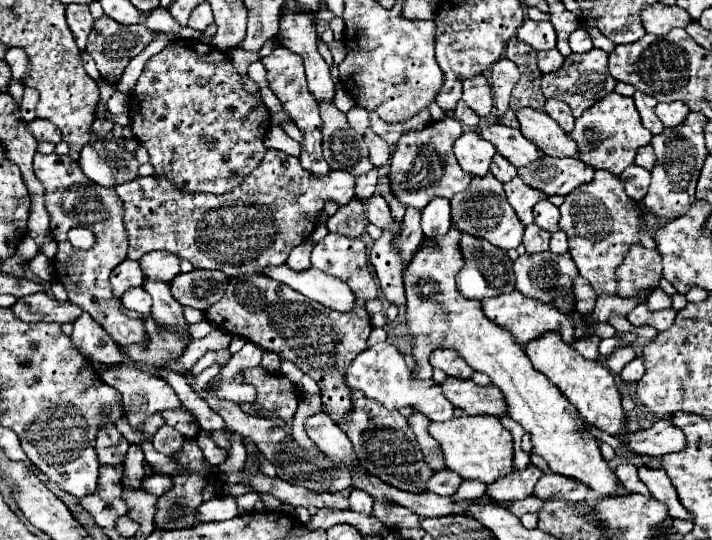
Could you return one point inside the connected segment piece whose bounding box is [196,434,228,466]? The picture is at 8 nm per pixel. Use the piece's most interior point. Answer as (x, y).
(214, 455)

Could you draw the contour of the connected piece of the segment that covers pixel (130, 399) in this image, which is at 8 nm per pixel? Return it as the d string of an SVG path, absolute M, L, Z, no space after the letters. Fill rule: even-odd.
M120 364L120 366L110 366L108 370L104 370L104 374L100 374L102 380L106 384L110 384L112 388L116 388L122 398L124 398L124 410L126 410L126 420L132 428L138 428L138 424L142 424L150 414L154 412L162 412L162 410L180 410L184 408L182 402L178 400L176 392L172 390L172 386L160 378L160 376L152 376L152 374L146 374L134 366L126 366L126 364Z

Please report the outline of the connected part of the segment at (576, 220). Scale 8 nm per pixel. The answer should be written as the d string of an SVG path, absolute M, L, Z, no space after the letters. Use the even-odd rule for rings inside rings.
M596 172L594 180L582 184L574 192L570 192L560 206L560 230L566 232L570 250L568 254L576 262L580 276L590 282L594 292L618 296L618 284L614 278L616 268L626 258L630 246L640 244L640 224L644 222L642 208L630 200L624 192L620 176L612 172ZM614 280L614 288L604 288Z

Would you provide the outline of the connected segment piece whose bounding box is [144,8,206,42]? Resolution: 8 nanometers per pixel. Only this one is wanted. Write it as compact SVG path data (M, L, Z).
M156 8L154 12L150 12L150 16L144 22L148 28L154 28L158 32L166 32L166 34L178 34L180 38L194 38L194 40L206 40L204 32L192 30L188 26L182 26L178 20L172 18L172 14L166 8Z

